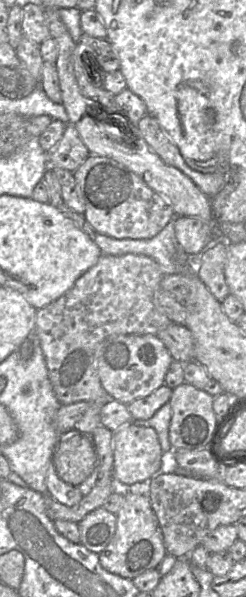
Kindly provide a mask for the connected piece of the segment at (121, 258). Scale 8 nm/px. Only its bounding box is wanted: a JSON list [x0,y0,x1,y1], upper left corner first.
[35,254,173,437]

